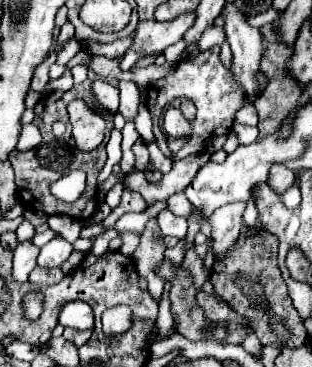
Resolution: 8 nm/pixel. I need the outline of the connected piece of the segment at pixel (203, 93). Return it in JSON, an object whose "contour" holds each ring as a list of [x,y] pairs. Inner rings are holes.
{"contour":[[[214,45],[212,49],[198,53],[194,59],[182,59],[168,77],[158,79],[154,85],[150,85],[148,97],[150,97],[148,99],[148,109],[150,109],[152,117],[156,143],[163,154],[171,159],[174,159],[176,155],[178,155],[178,159],[182,159],[182,157],[188,157],[192,153],[202,153],[212,137],[224,135],[224,133],[230,131],[236,111],[246,103],[244,91],[240,91],[240,87],[236,87],[236,79],[232,79],[232,73],[220,61],[220,45]],[[180,97],[190,99],[196,105],[198,115],[196,115],[196,121],[192,125],[192,139],[175,155],[168,147],[167,137],[162,131],[159,121],[162,109],[170,101],[180,99]]]}

